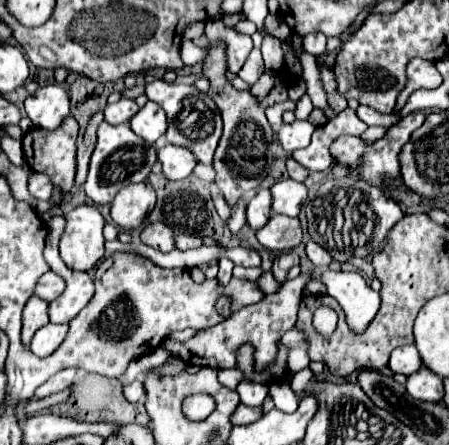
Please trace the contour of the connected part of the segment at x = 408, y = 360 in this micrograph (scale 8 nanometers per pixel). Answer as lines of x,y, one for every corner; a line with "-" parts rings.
400,346
396,348
392,354
390,354
390,362
388,362
388,368
394,372
394,374
412,374
416,372
418,368
422,366
422,358
418,354
418,350
414,346

